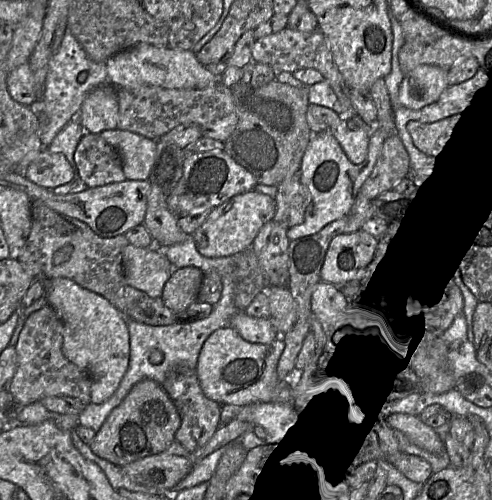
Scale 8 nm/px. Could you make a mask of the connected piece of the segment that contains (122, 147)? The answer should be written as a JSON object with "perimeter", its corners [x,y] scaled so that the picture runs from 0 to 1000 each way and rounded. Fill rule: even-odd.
{"perimeter":[[[238,256],[201,270],[244,308],[256,358],[301,360],[315,322],[315,280]]]}

